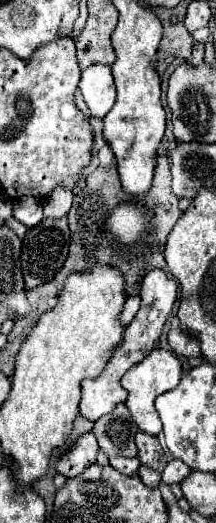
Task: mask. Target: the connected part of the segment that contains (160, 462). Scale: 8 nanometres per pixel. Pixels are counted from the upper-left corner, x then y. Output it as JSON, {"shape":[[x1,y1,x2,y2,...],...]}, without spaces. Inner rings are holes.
{"shape":[[138,432,136,434,136,446,138,446,138,460,140,460,142,466,152,468,156,472,164,470,168,460,162,452,162,446,160,446,158,438,154,438,150,434,144,434,144,432]]}

